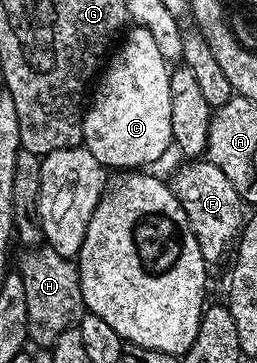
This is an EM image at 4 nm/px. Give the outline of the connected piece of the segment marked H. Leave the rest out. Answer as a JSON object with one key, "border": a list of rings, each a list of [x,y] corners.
{"border":[[[32,247],[20,257],[18,272],[26,287],[28,340],[34,346],[50,347],[62,331],[73,328],[85,312],[77,262],[47,247]]]}

